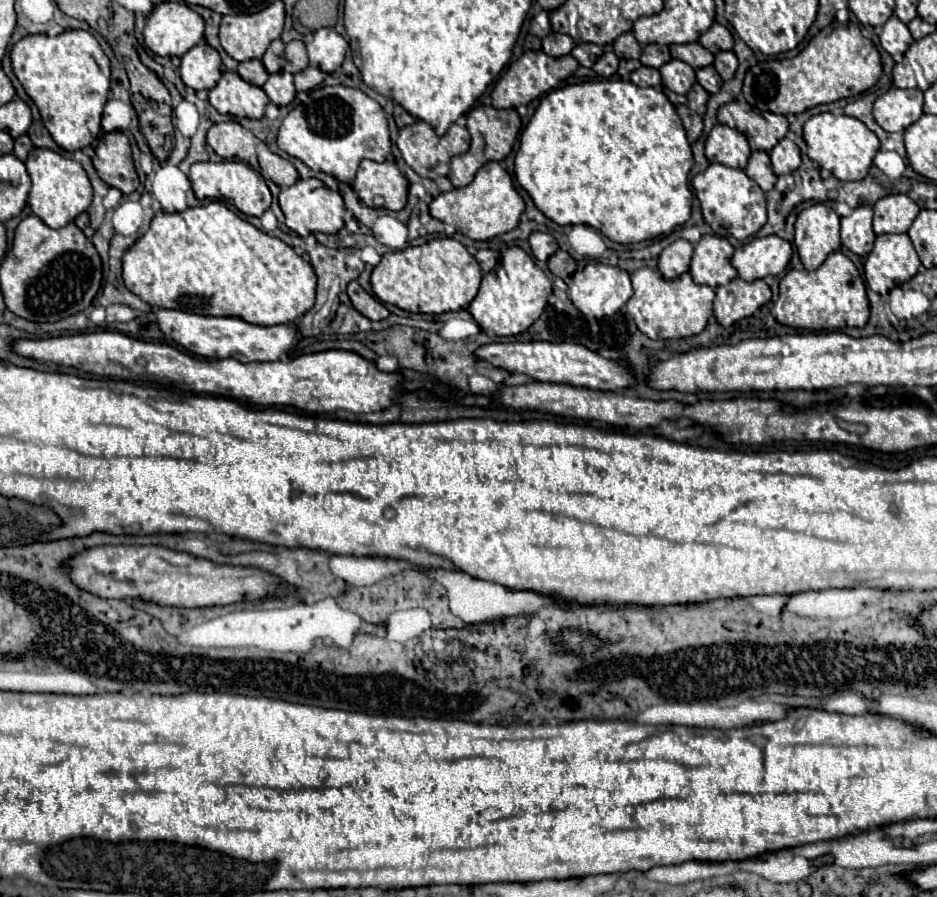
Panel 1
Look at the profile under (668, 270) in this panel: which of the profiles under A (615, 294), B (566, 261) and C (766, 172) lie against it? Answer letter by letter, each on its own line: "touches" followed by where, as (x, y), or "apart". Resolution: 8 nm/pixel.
A: apart
B: apart
C: apart

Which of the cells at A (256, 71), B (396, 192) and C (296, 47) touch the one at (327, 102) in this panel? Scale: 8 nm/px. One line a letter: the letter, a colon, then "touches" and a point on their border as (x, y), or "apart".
A: apart
B: touches (367, 159)
C: apart

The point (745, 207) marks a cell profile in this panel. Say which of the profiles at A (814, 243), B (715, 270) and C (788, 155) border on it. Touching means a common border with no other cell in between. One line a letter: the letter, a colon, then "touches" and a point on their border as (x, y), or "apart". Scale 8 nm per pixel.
A: apart
B: touches (720, 235)
C: apart

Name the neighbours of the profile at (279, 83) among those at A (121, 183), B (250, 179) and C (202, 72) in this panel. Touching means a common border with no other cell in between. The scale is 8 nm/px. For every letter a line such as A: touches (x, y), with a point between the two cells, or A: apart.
A: apart
B: apart
C: apart

